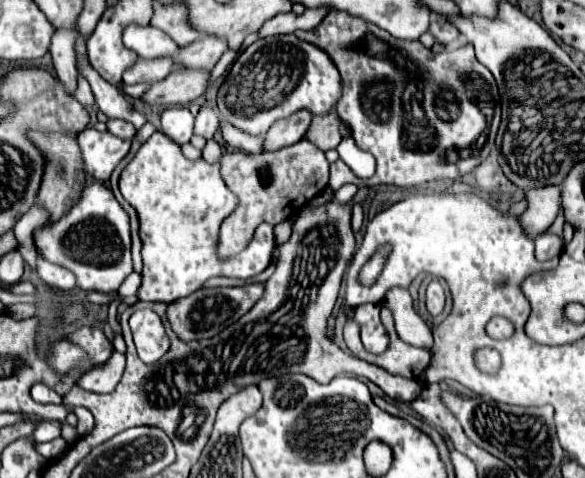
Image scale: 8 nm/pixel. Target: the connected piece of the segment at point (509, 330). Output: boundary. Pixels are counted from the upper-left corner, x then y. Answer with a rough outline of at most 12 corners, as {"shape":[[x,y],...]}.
{"shape":[[493,317],[487,323],[487,335],[507,339],[515,325],[505,317]]}

